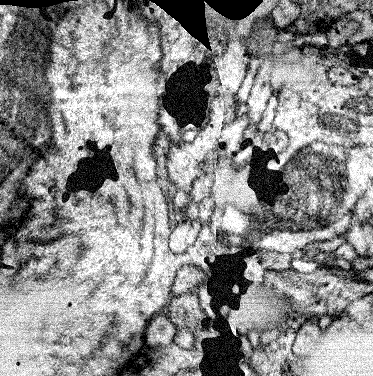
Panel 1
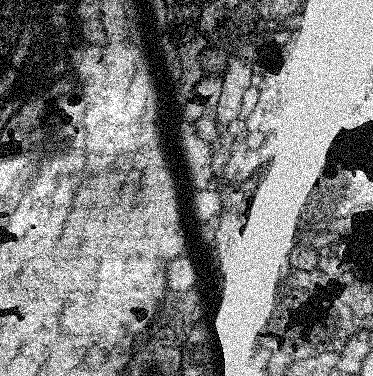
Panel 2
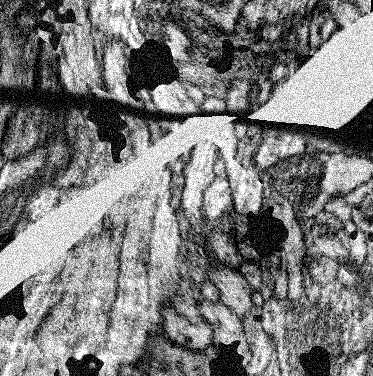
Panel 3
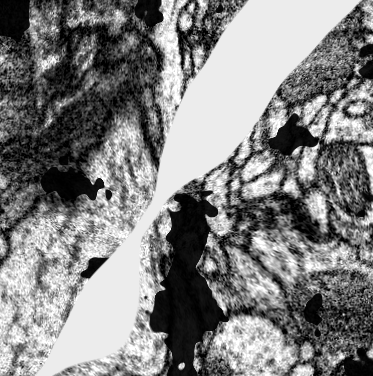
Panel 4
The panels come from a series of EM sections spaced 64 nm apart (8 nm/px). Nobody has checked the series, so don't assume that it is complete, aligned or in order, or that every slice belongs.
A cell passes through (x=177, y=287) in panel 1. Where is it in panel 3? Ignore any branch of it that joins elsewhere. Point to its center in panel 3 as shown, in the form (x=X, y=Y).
(x=226, y=250)

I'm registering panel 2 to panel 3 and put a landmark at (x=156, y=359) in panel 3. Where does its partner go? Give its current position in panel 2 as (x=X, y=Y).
(x=166, y=305)

